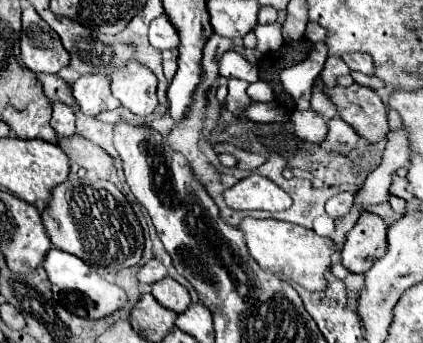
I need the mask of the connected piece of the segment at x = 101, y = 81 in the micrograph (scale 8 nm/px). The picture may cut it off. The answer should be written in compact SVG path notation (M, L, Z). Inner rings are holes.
M81 75L73 83L73 97L87 117L97 117L103 111L117 109L121 103L109 91L109 79L105 75Z

